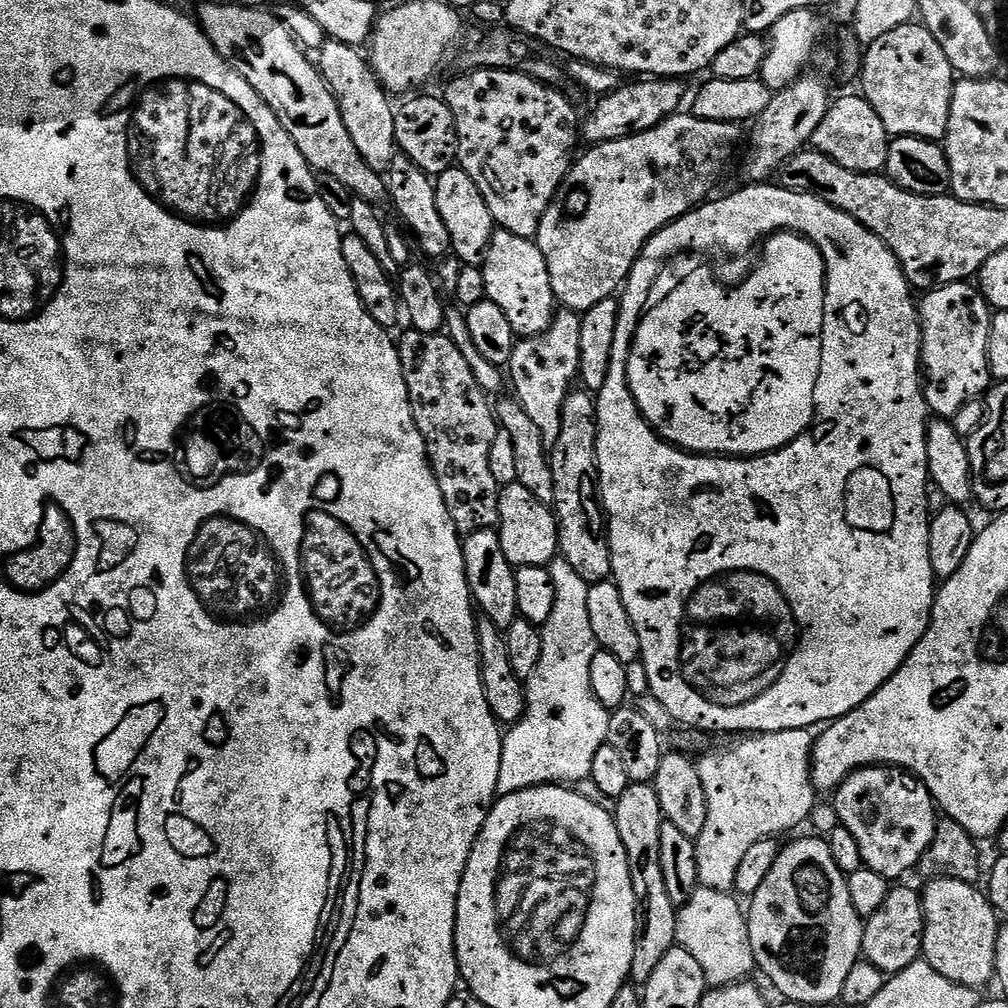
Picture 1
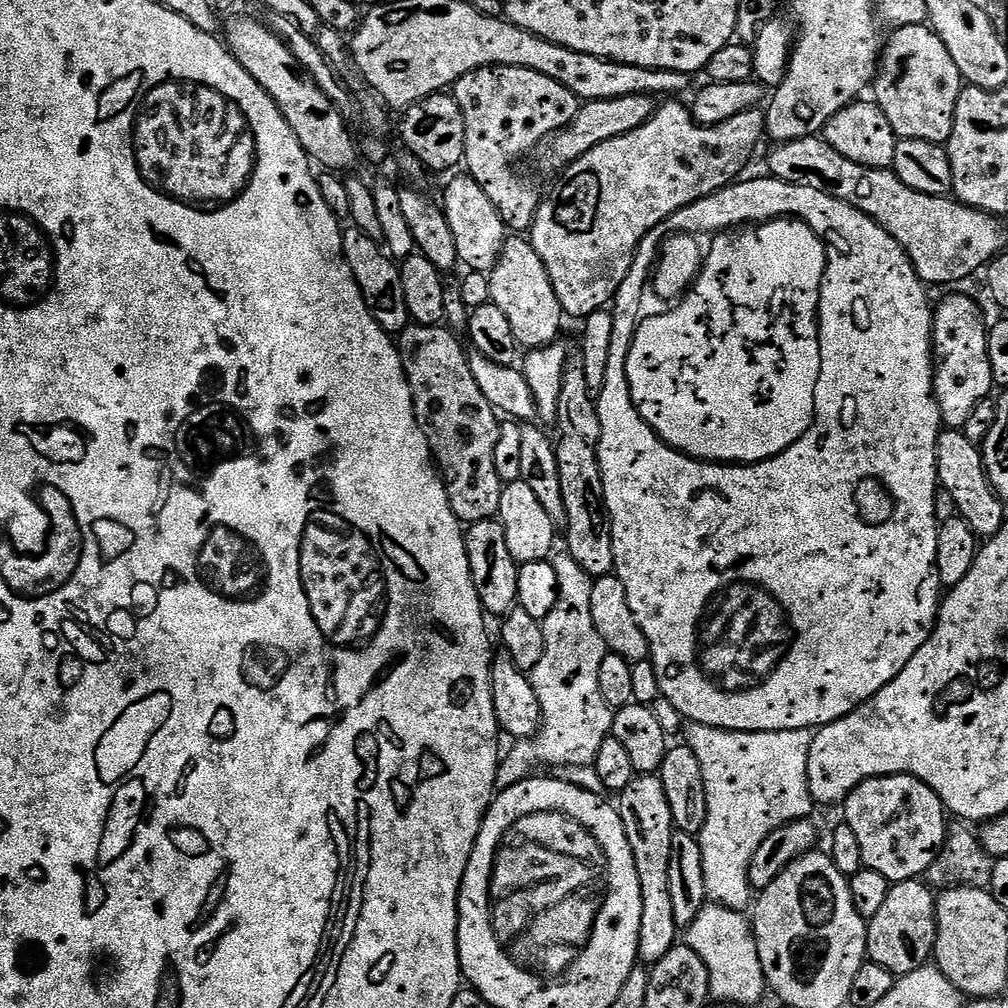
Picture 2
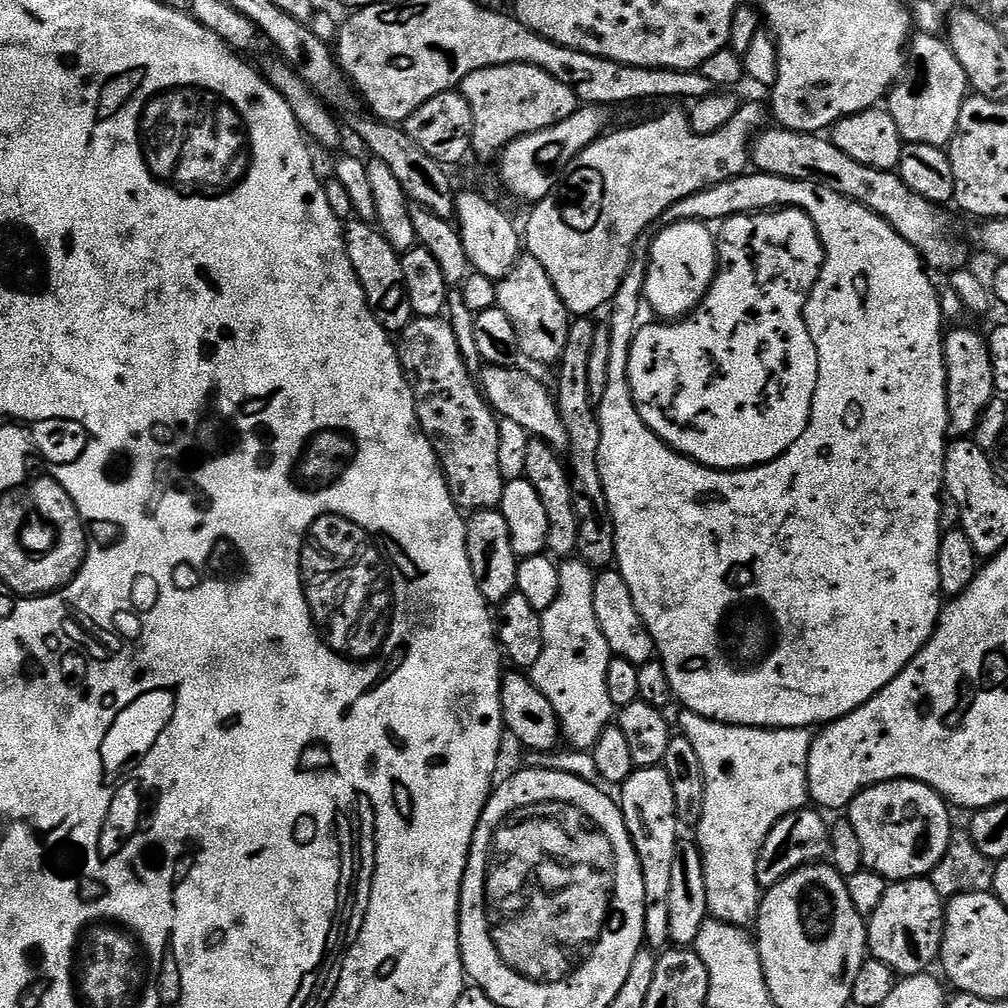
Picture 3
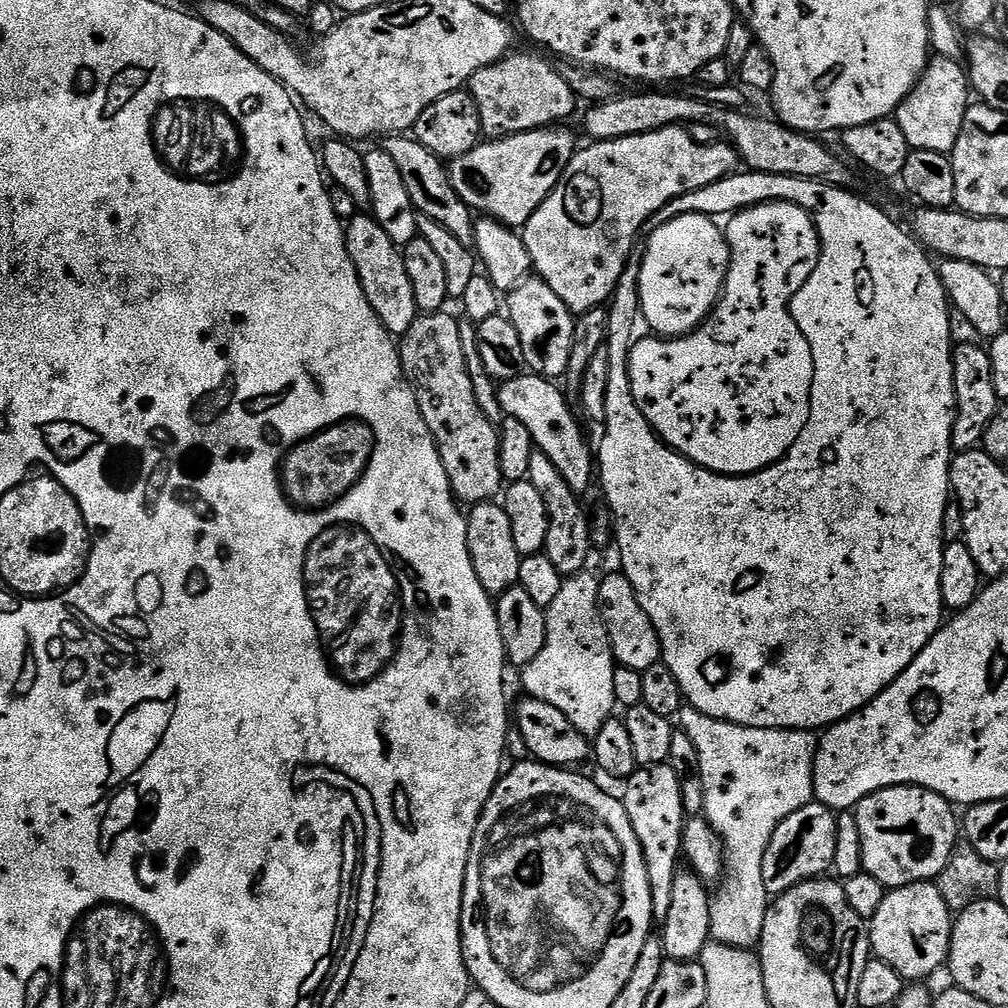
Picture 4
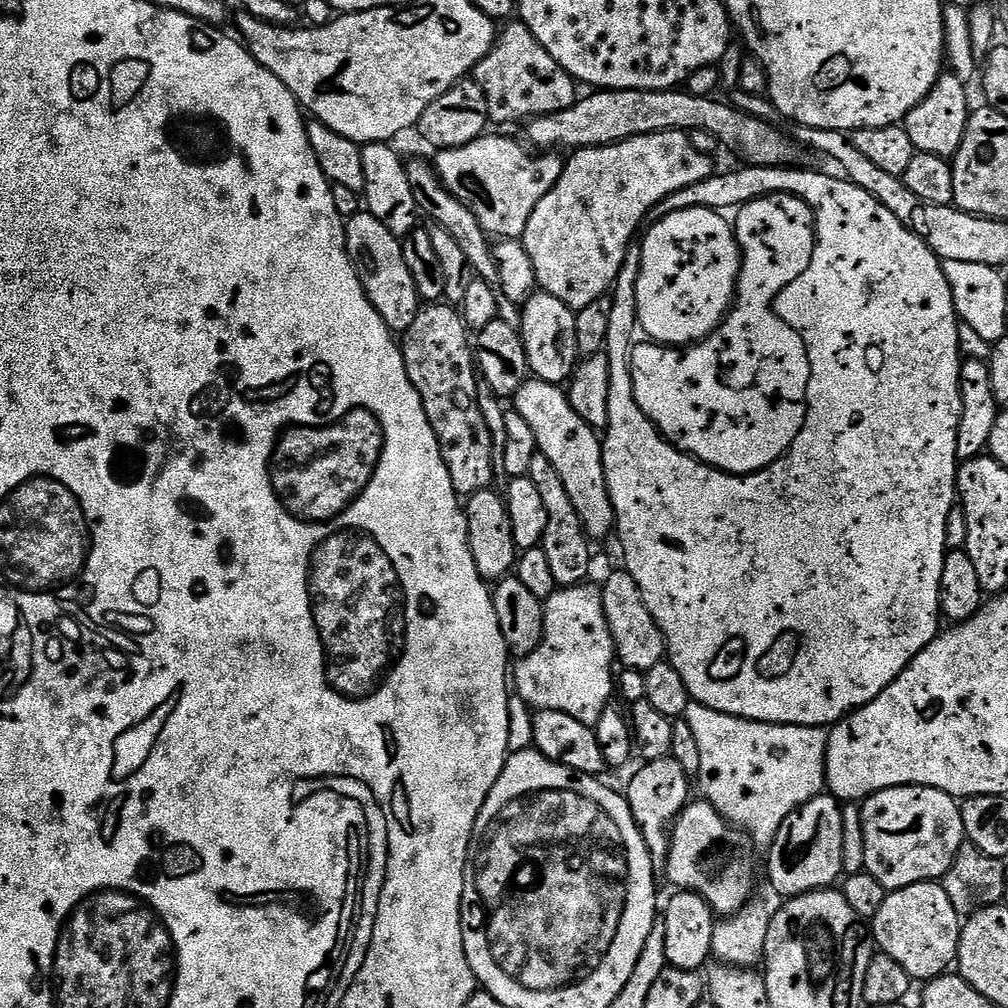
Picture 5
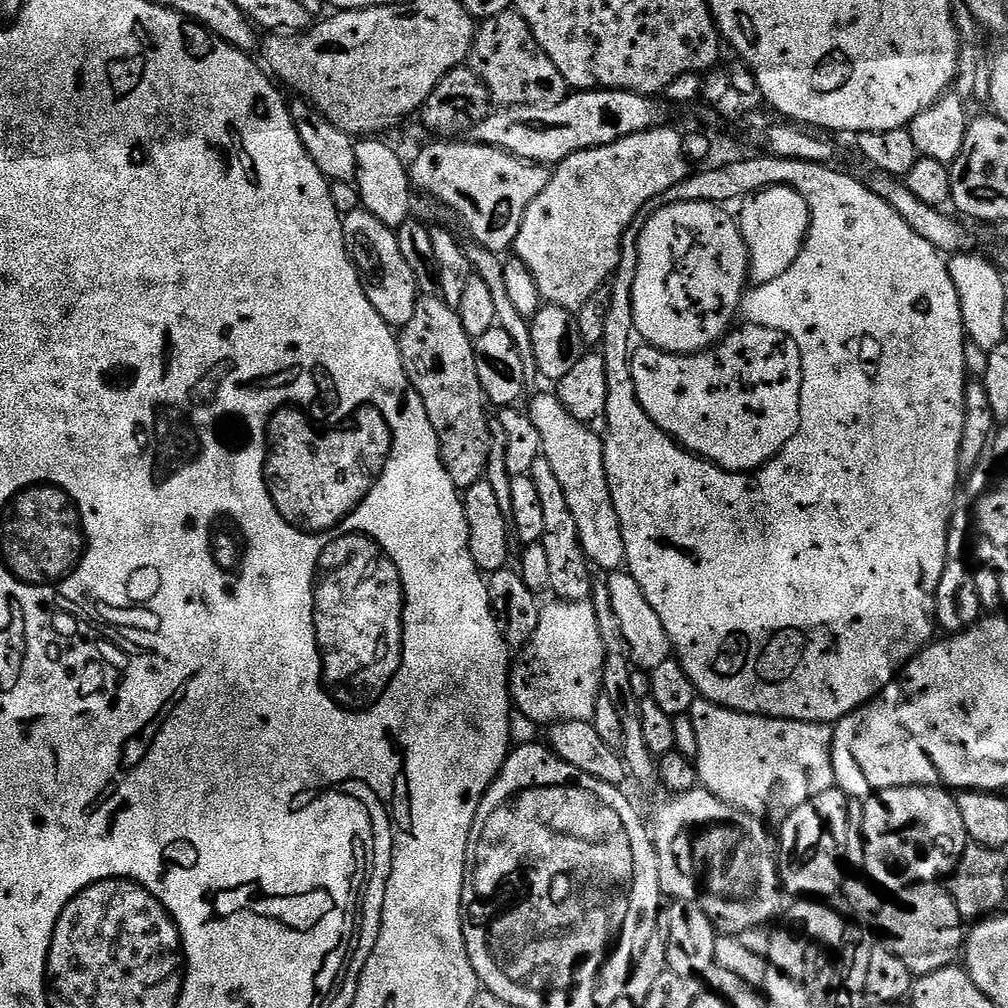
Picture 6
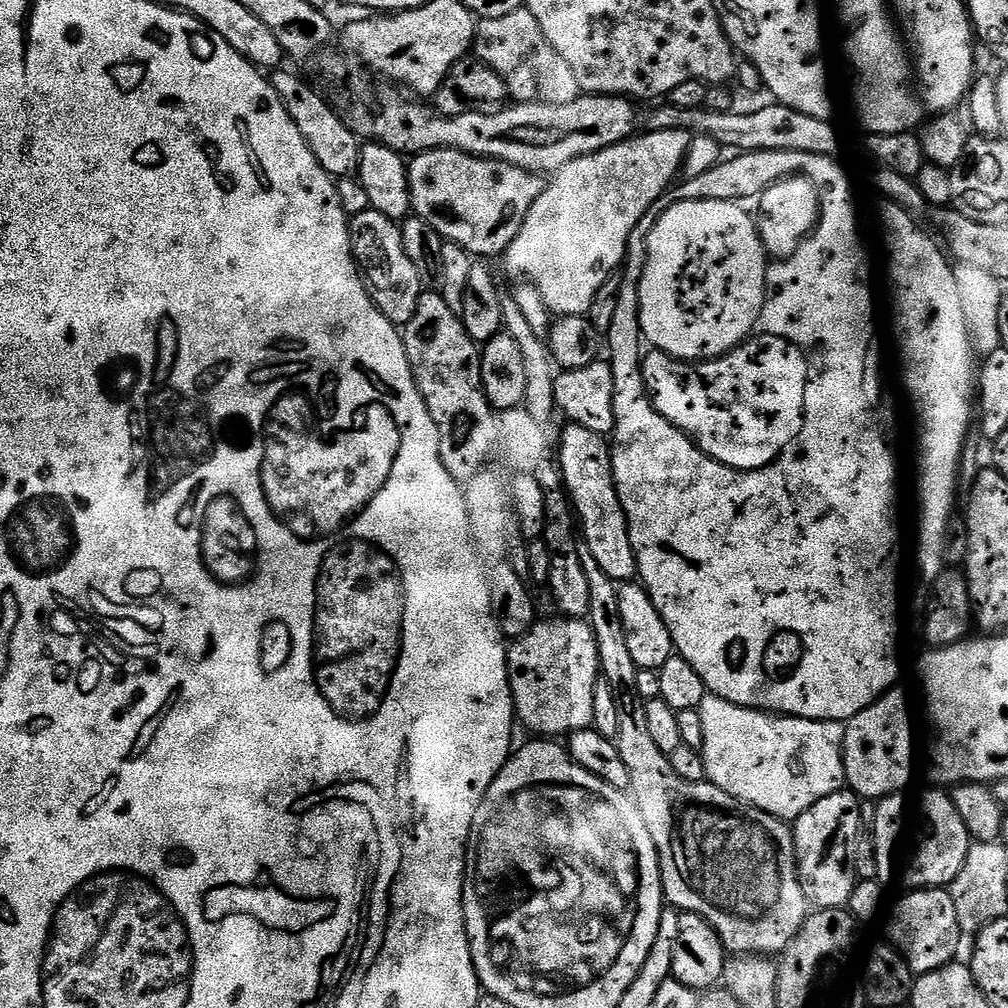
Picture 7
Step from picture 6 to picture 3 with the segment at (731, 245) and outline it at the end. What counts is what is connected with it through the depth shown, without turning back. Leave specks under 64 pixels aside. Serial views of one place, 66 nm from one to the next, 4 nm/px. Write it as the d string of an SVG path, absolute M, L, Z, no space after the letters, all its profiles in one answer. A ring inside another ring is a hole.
M701 221L678 222L657 233L652 243L643 299L665 324L673 324L691 314L713 282L717 267L717 237L707 228Z

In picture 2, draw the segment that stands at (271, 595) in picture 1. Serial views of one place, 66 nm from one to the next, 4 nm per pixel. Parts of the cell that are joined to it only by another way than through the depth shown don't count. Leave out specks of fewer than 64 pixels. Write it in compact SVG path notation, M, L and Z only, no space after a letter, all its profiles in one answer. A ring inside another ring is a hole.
M217 522L210 529L210 538L200 551L198 571L212 591L246 602L254 602L254 598L264 596L270 578L268 560L264 552L260 552L260 544L256 544L252 536L244 536L240 528L232 528L232 524L226 522Z

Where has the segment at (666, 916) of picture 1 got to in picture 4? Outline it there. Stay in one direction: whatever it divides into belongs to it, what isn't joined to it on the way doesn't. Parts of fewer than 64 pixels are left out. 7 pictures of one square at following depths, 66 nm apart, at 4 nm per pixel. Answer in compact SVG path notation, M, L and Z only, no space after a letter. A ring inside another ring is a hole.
M669 764L637 767L636 773L623 788L622 799L626 814L630 814L630 826L634 826L634 834L638 838L638 846L642 846L642 858L646 862L652 895L652 919L662 922L666 914L670 914L670 902L674 902L674 878L682 864L686 817L682 806L680 779Z

